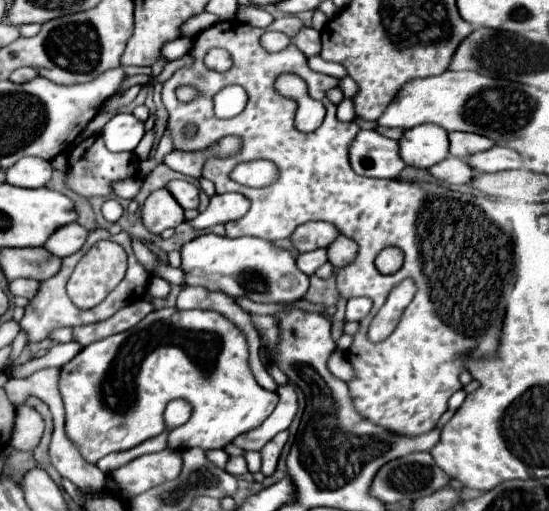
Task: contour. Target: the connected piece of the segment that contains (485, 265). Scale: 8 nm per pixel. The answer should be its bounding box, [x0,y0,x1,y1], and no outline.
[162,19,516,437]

